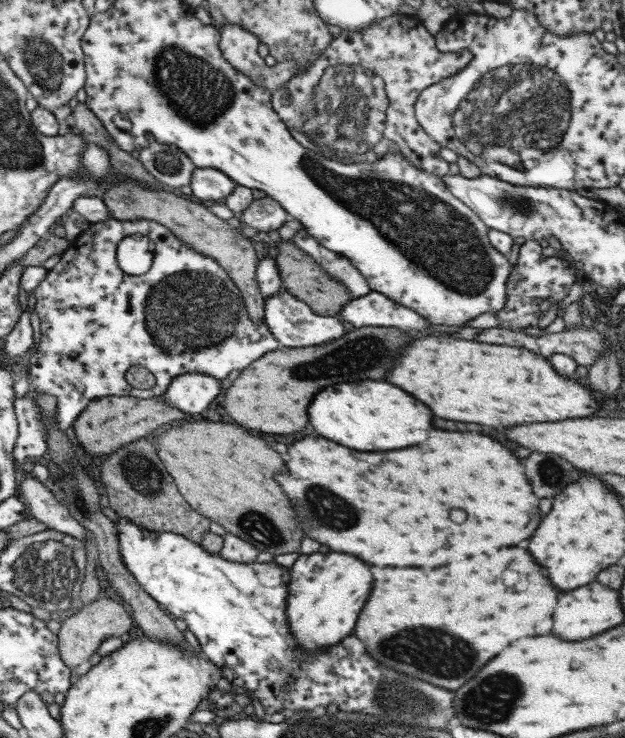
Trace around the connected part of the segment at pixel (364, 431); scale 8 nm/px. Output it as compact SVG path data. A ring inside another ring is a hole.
M382 380L326 386L308 406L308 422L322 438L354 450L396 450L418 444L428 438L430 420L432 412L422 402Z

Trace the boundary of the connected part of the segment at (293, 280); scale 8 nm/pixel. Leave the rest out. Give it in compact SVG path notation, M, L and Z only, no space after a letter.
M291 240L282 241L273 251L273 254L276 258L280 278L284 282L283 289L288 290L298 300L306 302L317 315L341 320L340 309L352 299L352 294L348 292L348 288L345 288L344 284L340 284L336 278L329 276L328 272L318 262L308 256L304 250L298 248Z

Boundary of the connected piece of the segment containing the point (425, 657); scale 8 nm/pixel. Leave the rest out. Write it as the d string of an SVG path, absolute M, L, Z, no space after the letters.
M500 548L492 556L470 556L448 566L372 566L372 578L372 594L368 596L353 630L356 638L366 644L368 656L406 677L420 678L452 691L472 679L472 668L476 674L490 658L514 640L524 636L546 636L552 628L550 616L558 598L552 582L546 582L546 576L534 558L522 548Z

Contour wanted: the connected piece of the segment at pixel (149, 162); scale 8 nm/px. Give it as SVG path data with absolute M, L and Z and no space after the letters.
M154 142L140 151L139 160L156 180L174 188L188 186L196 169L186 153L172 144Z

